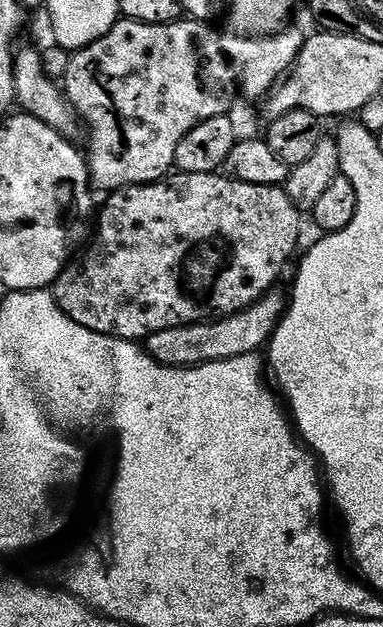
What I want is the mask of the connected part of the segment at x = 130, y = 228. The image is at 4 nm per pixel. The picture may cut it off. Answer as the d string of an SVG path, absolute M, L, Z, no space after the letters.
M221 172L170 173L156 182L144 182L138 186L120 186L118 190L108 191L105 203L100 203L97 218L97 235L93 243L85 250L82 258L74 257L62 270L51 289L59 308L75 320L75 324L83 324L83 328L91 328L95 332L110 334L116 338L144 340L151 332L159 332L159 328L175 328L192 322L212 320L223 314L233 314L251 305L261 294L274 289L277 277L285 270L293 249L297 246L297 237L301 234L302 211L287 196L280 185L264 186L263 184L247 184L238 178L231 178Z

